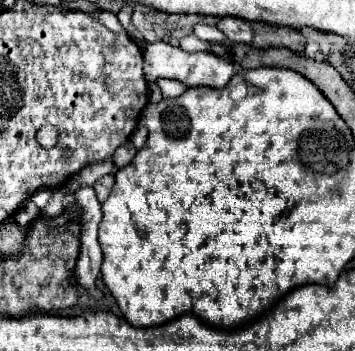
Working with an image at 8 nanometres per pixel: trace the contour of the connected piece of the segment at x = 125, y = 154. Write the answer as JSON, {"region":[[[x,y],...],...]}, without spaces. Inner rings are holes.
{"region":[[[128,140],[128,142],[124,142],[120,148],[116,148],[116,152],[114,152],[114,164],[118,166],[118,168],[124,168],[124,166],[128,166],[130,162],[132,162],[132,158],[134,158],[134,154],[136,154],[136,148],[134,148],[134,144]]]}

